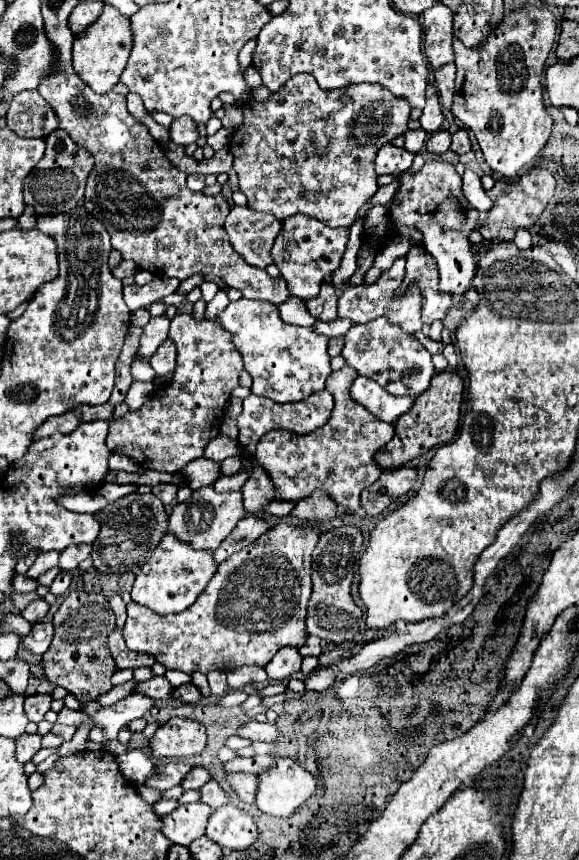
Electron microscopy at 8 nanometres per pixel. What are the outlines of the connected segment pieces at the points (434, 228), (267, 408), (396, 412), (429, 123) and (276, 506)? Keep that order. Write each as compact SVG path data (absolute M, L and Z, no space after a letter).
M435 157L427 159L419 173L405 171L397 177L399 187L393 195L393 209L391 215L395 223L415 227L423 235L425 249L437 259L439 263L439 289L449 295L463 295L471 287L471 279L475 277L477 259L473 255L469 233L477 227L479 211L471 207L467 197L461 189L461 175L457 175L455 165Z
M321 391L321 393L315 393L299 403L289 403L289 405L279 405L271 399L263 399L263 397L257 397L257 395L249 395L245 397L243 401L243 411L241 415L237 417L237 429L239 429L239 437L237 437L237 443L239 447L245 451L245 455L253 457L255 453L255 447L259 443L259 439L267 433L267 431L273 431L273 429L287 429L291 433L297 433L297 435L307 435L319 427L323 427L329 417L331 417L331 411L333 411L333 395L329 391Z
M357 377L353 381L351 399L355 399L355 403L367 407L367 411L371 411L371 415L379 417L385 423L397 421L413 405L411 397L389 395L373 379L367 379L367 377Z
M431 85L427 87L427 105L425 105L419 121L421 121L421 127L427 133L435 133L443 125L443 113L441 113L441 105L439 105L439 99L437 99L437 91Z
M273 501L273 503L269 503L269 505L265 507L265 511L267 511L267 513L273 513L273 515L277 515L277 517L287 517L287 515L293 511L293 507L295 507L295 503L281 505L281 503Z

